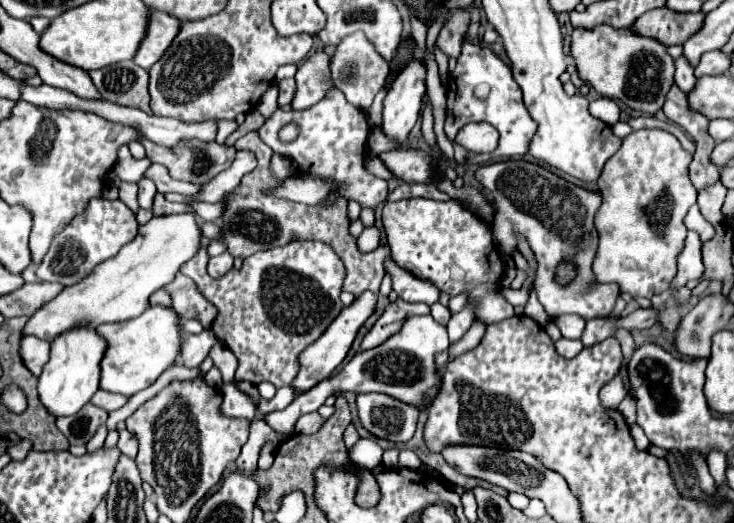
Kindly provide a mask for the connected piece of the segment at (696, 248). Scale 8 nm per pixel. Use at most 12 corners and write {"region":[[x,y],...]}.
{"region":[[687,232],[679,272],[671,288],[683,288],[703,274],[701,240]]}

